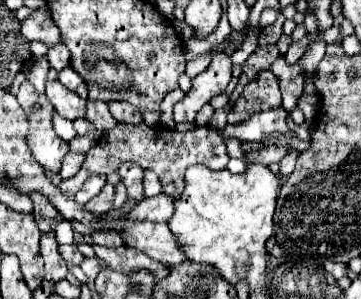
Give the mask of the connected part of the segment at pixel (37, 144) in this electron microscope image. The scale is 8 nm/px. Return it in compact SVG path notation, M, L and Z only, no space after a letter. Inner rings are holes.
M28 80L20 84L16 98L24 108L24 112L28 114L30 128L26 142L32 156L42 168L58 172L62 158L68 152L68 142L58 138L52 130L52 116L54 116L52 102L46 98L46 94L38 94Z

